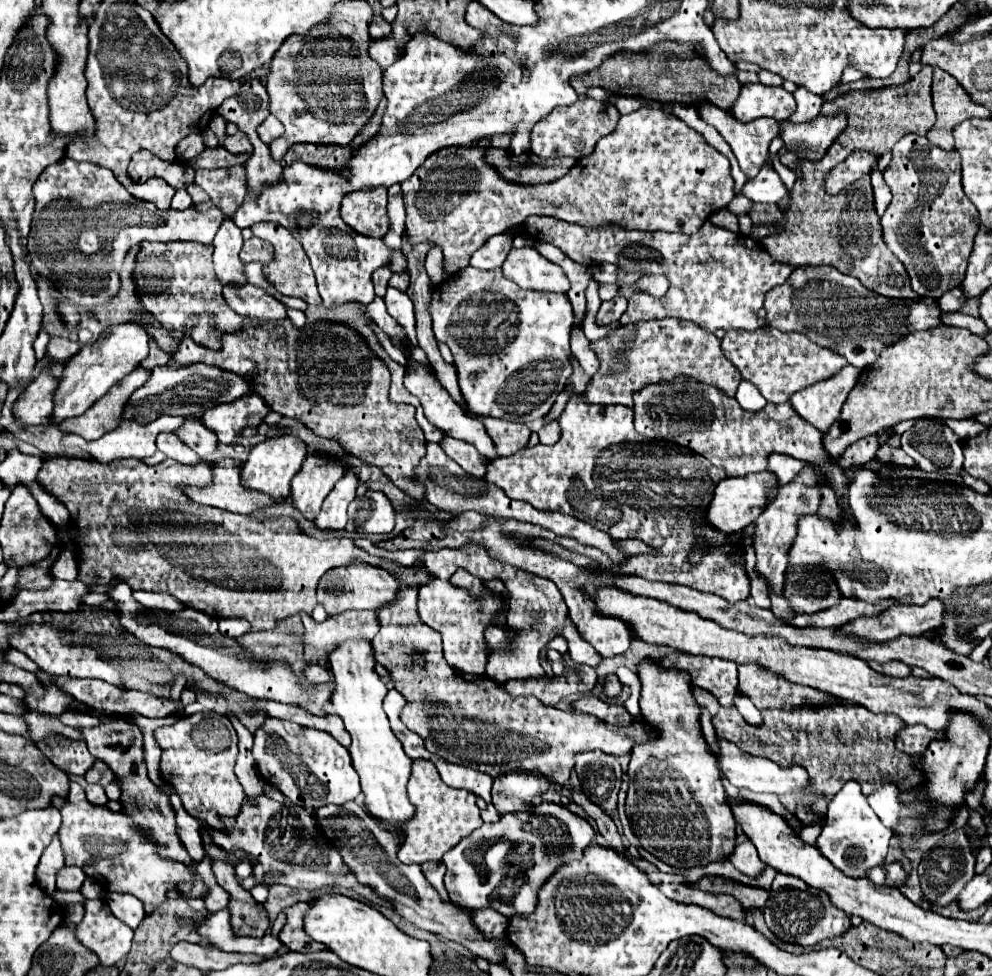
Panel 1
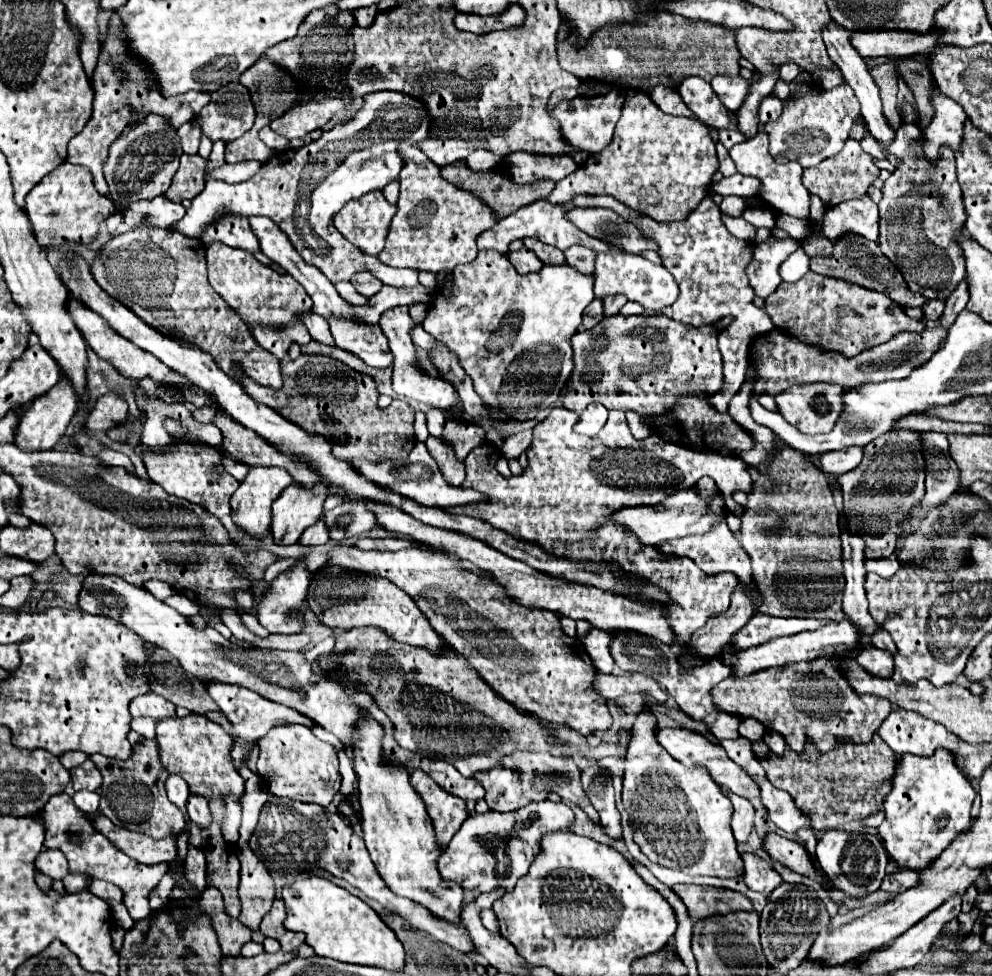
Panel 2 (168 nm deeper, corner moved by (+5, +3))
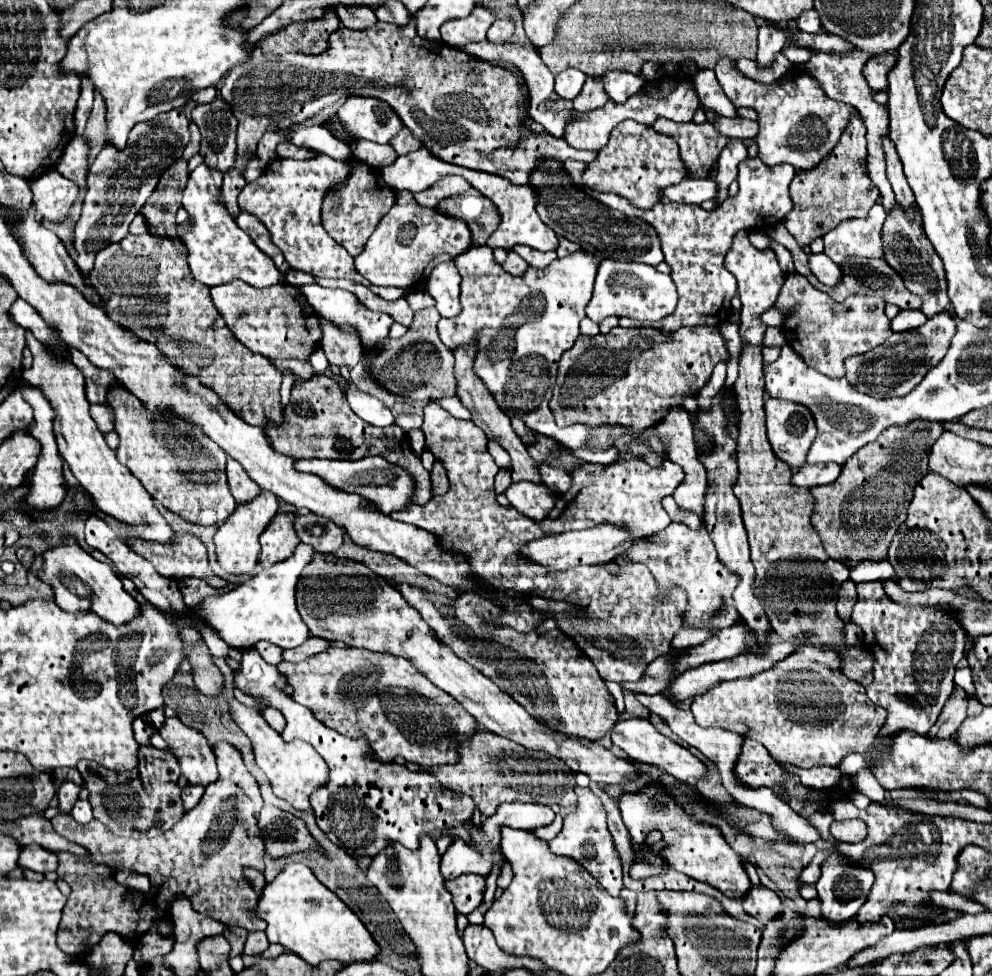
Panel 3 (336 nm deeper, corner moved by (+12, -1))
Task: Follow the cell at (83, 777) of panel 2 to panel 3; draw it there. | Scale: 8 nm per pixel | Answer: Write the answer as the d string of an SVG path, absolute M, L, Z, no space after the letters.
M65 780L59 786L57 796L59 796L59 806L61 806L63 814L69 814L69 810L73 808L73 804L79 800L79 792L81 790L83 790L83 784L75 784L75 782L69 782L69 780Z

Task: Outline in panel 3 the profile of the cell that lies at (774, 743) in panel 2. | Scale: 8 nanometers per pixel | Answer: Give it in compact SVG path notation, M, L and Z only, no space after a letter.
M782 764L782 767L793 774L797 774L805 786L813 786L813 788L829 788L841 780L841 772L837 768L831 768L831 766L801 769L793 765Z

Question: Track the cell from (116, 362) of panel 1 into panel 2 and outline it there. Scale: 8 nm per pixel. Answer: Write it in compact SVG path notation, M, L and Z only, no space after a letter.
M60 380L48 394L36 398L32 406L22 414L22 420L16 426L14 432L14 444L24 452L38 452L38 450L50 450L60 442L60 438L66 434L66 428L70 424L70 418L76 412L76 394L68 386L66 380Z

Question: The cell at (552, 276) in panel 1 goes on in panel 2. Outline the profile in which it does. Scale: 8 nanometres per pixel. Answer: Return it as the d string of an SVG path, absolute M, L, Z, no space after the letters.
M520 248L516 252L508 252L508 258L512 262L512 266L518 270L518 274L530 274L530 272L538 272L544 264L536 258L534 252L530 252L528 248Z

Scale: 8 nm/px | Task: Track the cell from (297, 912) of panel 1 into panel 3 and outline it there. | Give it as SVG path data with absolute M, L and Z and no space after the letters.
M251 932L245 942L245 954L261 954L269 946L269 940L263 932Z

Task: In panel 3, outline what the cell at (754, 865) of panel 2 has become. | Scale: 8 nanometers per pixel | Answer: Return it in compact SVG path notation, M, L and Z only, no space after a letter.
M757 884L751 890L747 890L747 894L743 896L743 908L745 912L757 916L763 924L767 924L771 918L783 912L781 898L777 896L777 892L765 888L763 884Z

